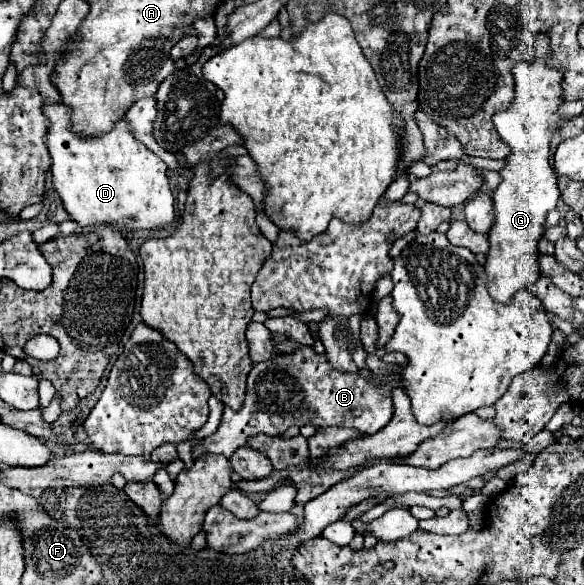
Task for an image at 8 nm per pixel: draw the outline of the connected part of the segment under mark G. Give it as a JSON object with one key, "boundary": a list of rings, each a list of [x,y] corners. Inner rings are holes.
{"boundary":[[[538,35],[536,39],[536,57],[532,63],[520,61],[514,67],[514,77],[516,77],[516,99],[514,103],[506,109],[494,115],[494,125],[502,137],[502,141],[512,149],[508,155],[508,165],[506,169],[500,171],[502,175],[502,183],[498,185],[498,189],[492,193],[492,201],[494,201],[494,211],[496,211],[496,221],[494,227],[488,235],[490,241],[490,251],[488,251],[488,259],[484,265],[486,271],[486,287],[490,297],[496,303],[510,303],[514,299],[514,293],[518,289],[530,287],[538,281],[540,277],[540,267],[538,267],[538,241],[544,233],[544,221],[546,215],[558,207],[560,201],[560,191],[556,185],[556,173],[550,165],[550,137],[552,137],[552,129],[558,123],[558,109],[564,103],[562,99],[562,73],[556,69],[546,67],[546,57],[550,57],[550,47],[548,47],[548,35]]]}

